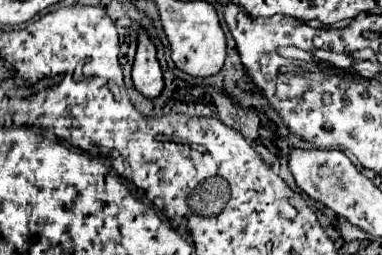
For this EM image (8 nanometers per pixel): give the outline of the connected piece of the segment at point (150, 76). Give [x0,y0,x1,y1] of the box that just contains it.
[132,32,164,100]

